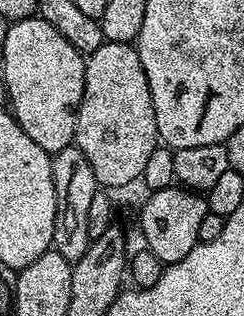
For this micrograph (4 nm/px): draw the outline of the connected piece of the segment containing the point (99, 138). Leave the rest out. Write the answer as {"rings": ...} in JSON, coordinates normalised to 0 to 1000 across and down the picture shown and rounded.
{"rings":[[[426,133],[414,155],[352,177],[348,282],[340,316],[316,358],[303,462],[348,484],[348,509],[381,535],[393,582],[422,598],[455,592],[520,592],[537,576],[582,570],[594,522],[627,487],[627,472],[656,449],[643,408],[643,370],[627,358],[627,307],[611,294],[611,269],[594,244],[594,218],[578,206],[566,146],[529,136]]]}

